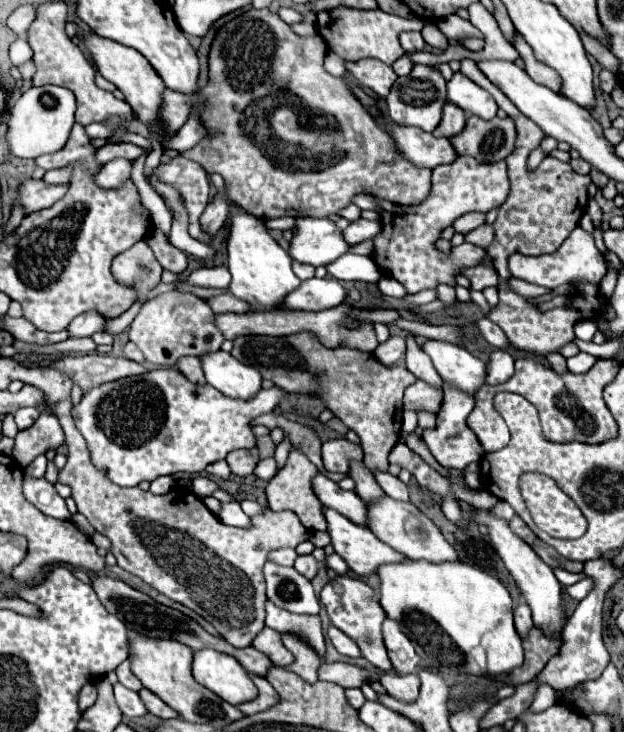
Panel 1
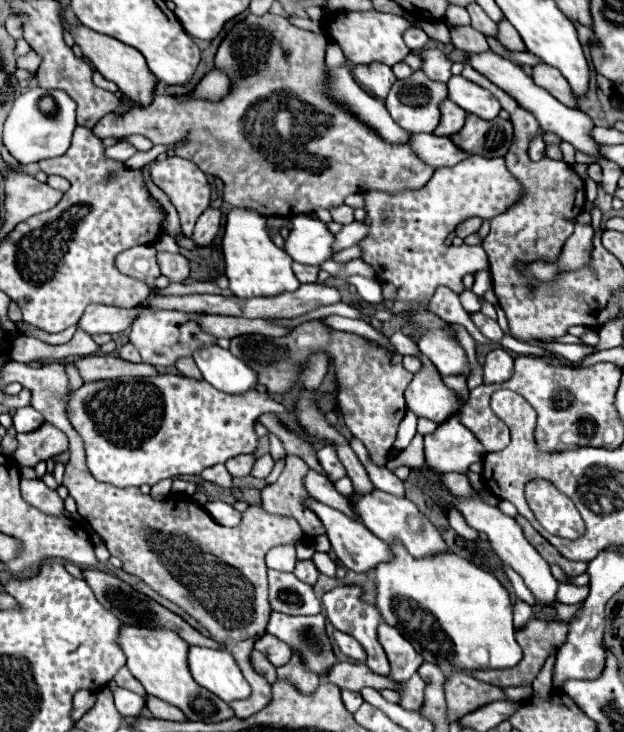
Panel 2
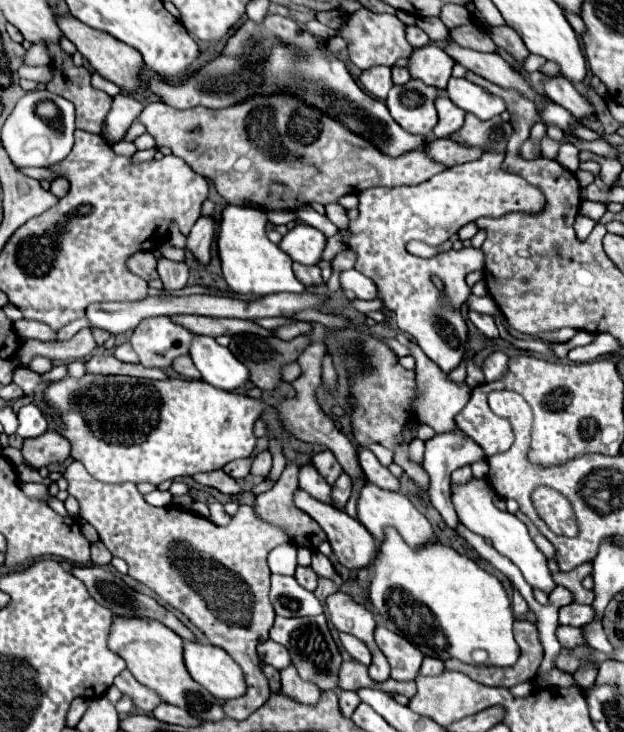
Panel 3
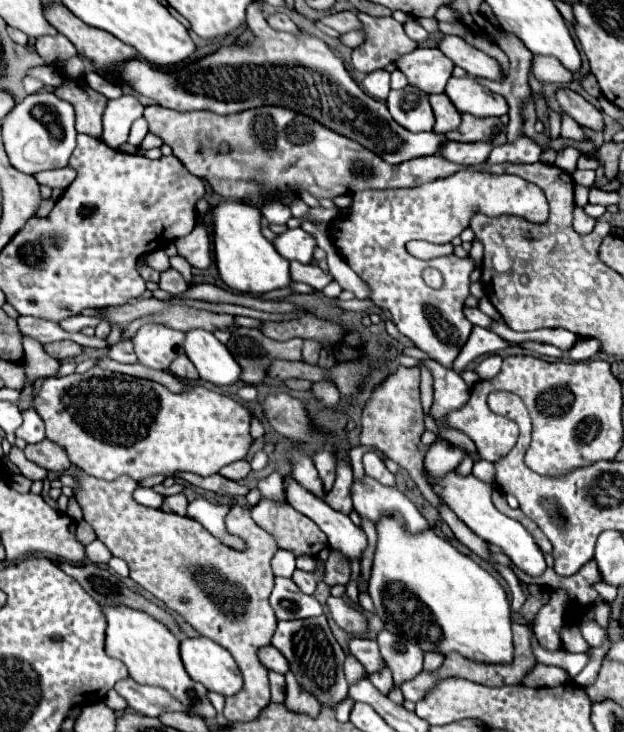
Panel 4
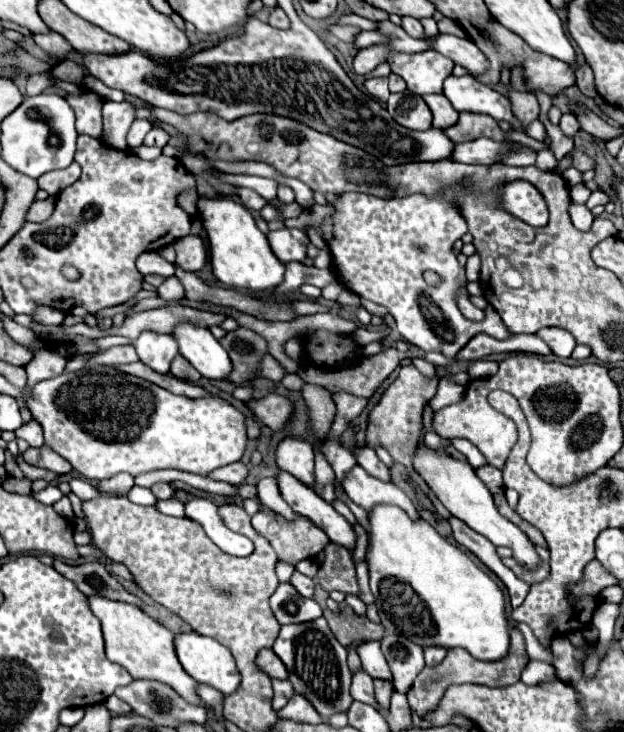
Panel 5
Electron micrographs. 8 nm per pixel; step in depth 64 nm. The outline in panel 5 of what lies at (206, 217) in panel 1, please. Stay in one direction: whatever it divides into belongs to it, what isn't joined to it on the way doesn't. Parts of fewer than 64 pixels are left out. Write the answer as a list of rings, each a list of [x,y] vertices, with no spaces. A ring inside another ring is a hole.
[[[184,236],[172,246],[176,250],[176,266],[186,272],[198,272],[206,264],[206,246],[200,236]]]

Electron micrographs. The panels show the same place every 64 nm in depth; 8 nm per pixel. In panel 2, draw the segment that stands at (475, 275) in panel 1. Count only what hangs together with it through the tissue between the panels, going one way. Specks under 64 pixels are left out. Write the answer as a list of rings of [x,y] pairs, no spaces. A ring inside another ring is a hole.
[[[480,270],[476,272],[476,280],[474,280],[474,286],[472,286],[472,292],[478,294],[478,296],[484,296],[486,290],[492,288],[492,280],[490,280],[490,272],[488,270]]]

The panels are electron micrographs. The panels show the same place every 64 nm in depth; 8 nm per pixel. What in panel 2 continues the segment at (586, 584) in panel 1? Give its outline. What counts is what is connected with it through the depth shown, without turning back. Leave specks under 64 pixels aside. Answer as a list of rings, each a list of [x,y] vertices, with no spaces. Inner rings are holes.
[[[560,584],[556,602],[562,604],[578,604],[582,598],[588,596],[588,586],[574,586],[574,584]]]

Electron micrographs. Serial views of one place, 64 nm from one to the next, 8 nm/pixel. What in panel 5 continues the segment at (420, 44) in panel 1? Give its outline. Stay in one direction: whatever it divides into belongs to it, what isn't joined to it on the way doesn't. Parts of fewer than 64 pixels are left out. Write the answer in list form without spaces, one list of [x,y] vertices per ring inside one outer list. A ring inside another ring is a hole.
[[[402,18],[402,28],[406,30],[406,34],[408,36],[412,36],[412,38],[422,38],[422,34],[424,34],[424,28],[422,28],[422,24],[420,24],[420,20],[416,20],[416,18]]]

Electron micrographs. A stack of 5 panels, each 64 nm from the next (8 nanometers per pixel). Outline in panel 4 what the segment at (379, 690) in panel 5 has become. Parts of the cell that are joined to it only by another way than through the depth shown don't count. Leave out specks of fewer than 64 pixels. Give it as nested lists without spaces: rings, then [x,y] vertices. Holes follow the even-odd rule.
[[[384,668],[384,670],[380,670],[380,672],[376,672],[376,674],[370,674],[368,676],[370,680],[372,680],[372,684],[384,694],[384,696],[388,696],[388,692],[394,688],[394,682],[392,682],[392,674],[388,672],[388,668]]]

